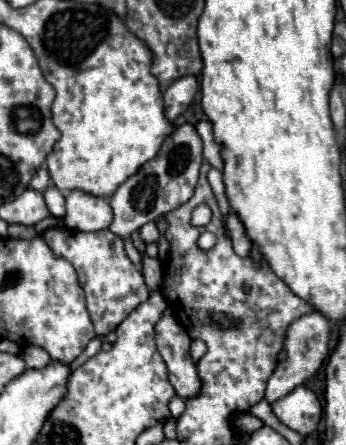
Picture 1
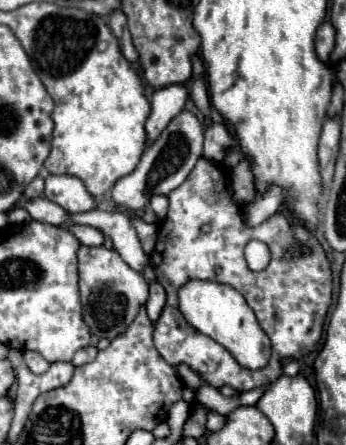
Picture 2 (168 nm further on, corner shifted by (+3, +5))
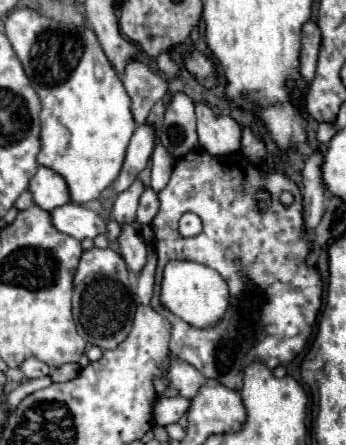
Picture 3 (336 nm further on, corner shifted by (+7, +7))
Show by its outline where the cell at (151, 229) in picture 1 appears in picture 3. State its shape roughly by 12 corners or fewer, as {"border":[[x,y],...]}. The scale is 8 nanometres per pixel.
{"border":[[146,187],[136,219],[148,225],[158,213],[158,197]]}

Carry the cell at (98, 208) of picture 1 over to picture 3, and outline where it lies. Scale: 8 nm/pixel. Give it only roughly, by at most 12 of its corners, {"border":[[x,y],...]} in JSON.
{"border":[[38,167],[28,191],[52,211],[70,201],[64,179]]}

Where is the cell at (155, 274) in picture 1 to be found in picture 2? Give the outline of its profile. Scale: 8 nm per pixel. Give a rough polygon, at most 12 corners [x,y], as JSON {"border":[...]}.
{"border":[[68,213],[72,223],[92,225],[112,237],[114,249],[144,271],[148,255],[126,213]]}

